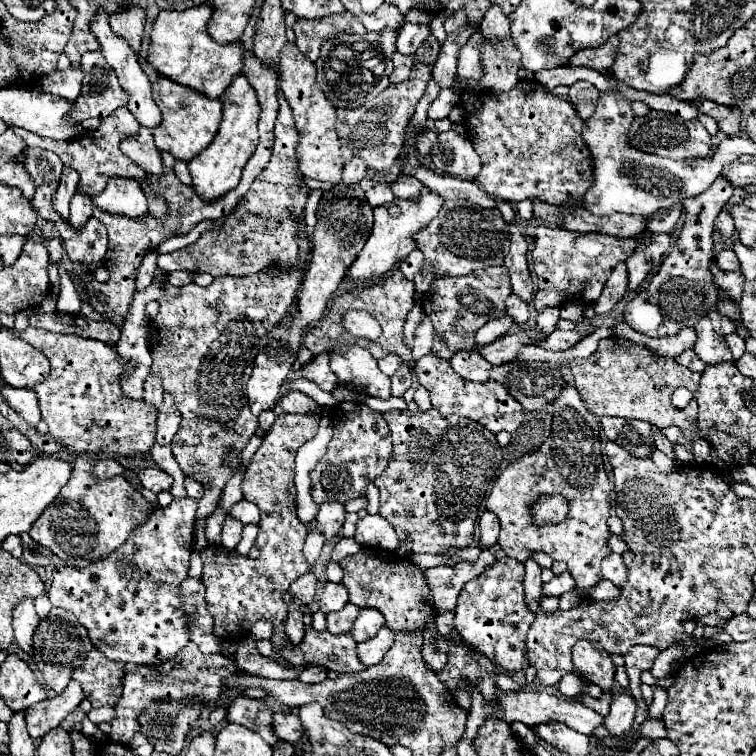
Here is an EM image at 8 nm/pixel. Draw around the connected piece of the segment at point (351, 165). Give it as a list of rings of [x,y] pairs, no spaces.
[[[351,157],[347,163],[345,163],[345,169],[343,169],[343,179],[345,183],[359,183],[365,175],[365,169],[367,165],[363,163],[363,159],[359,157]]]

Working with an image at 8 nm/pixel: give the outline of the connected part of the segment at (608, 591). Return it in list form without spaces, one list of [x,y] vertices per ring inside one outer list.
[[[601,581],[601,583],[597,583],[591,591],[589,591],[589,595],[593,597],[593,599],[617,599],[619,597],[619,589],[611,583],[611,581]]]

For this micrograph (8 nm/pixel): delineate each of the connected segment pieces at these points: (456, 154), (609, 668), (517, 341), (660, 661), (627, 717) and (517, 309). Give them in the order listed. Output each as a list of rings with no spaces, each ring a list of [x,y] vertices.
[[[455,107],[447,119],[451,121],[451,129],[445,133],[437,133],[435,149],[431,149],[429,155],[429,167],[433,171],[471,181],[481,171],[481,159],[471,141],[457,131],[463,119],[463,109]]]
[[[579,641],[573,647],[573,665],[589,683],[599,685],[603,691],[611,691],[615,683],[615,665],[611,657],[597,651],[589,641]]]
[[[525,329],[515,335],[505,335],[503,339],[497,339],[495,343],[489,343],[487,347],[473,347],[473,351],[481,353],[483,359],[487,359],[491,365],[503,365],[503,363],[513,361],[517,351],[523,345],[537,345],[543,339],[545,335],[535,333],[533,329]]]
[[[673,645],[673,647],[669,647],[669,649],[665,649],[665,651],[659,653],[659,657],[655,659],[655,665],[653,665],[651,673],[655,677],[667,677],[669,671],[671,671],[671,661],[675,661],[675,659],[677,659],[677,645]]]
[[[615,693],[611,697],[609,715],[605,717],[605,727],[615,737],[627,737],[631,733],[637,701],[627,693]]]
[[[515,293],[507,297],[505,307],[507,307],[507,313],[515,319],[515,323],[517,323],[517,325],[521,325],[521,327],[525,327],[525,325],[527,325],[527,319],[529,319],[529,305],[527,305],[527,303],[523,303],[521,299],[517,299],[517,295],[515,295]]]

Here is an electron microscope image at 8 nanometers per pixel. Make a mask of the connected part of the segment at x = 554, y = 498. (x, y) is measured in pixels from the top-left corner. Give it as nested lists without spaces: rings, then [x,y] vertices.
[[[541,495],[531,507],[531,515],[535,519],[565,519],[569,511],[569,503],[563,495]]]

